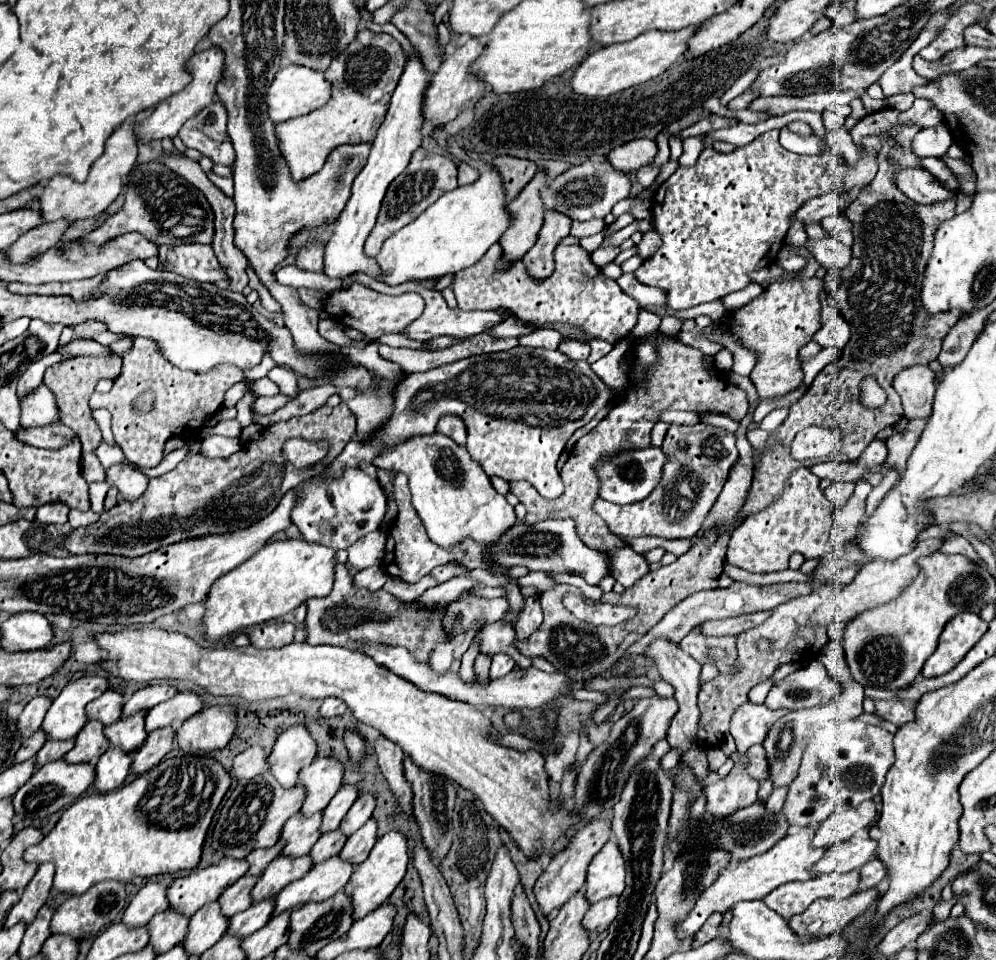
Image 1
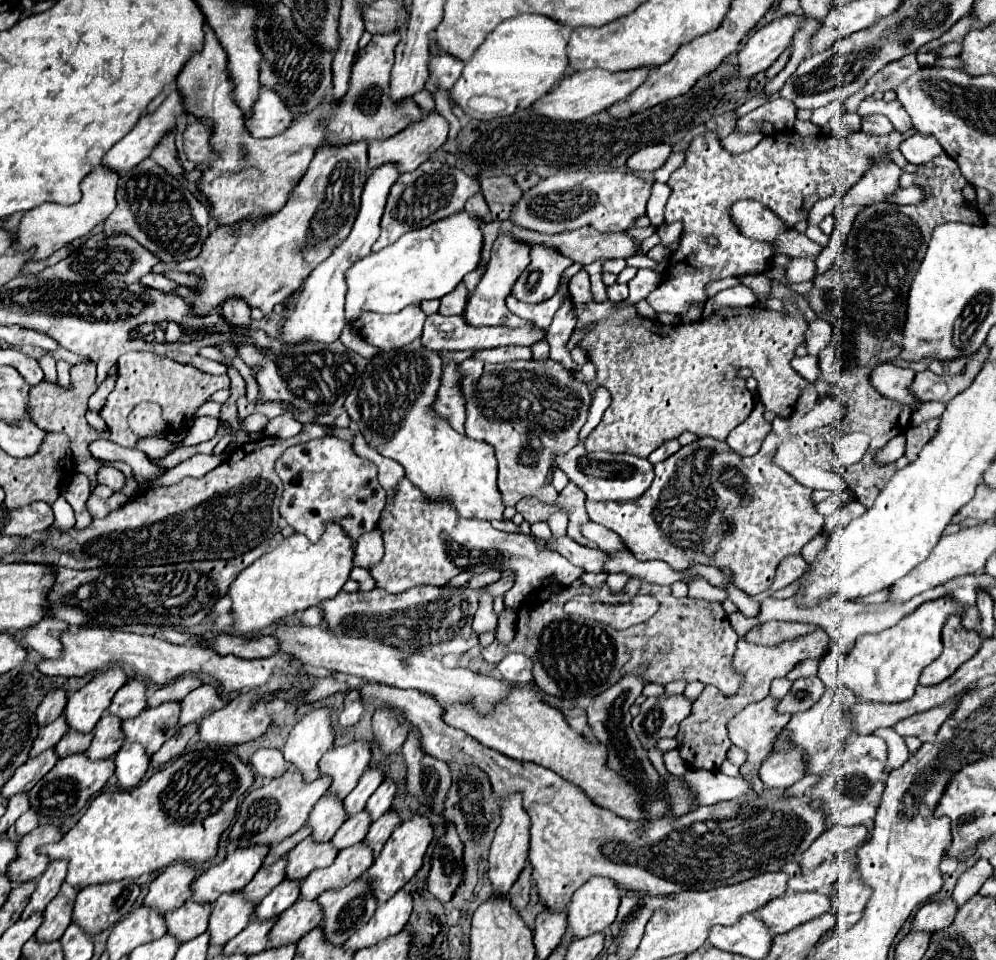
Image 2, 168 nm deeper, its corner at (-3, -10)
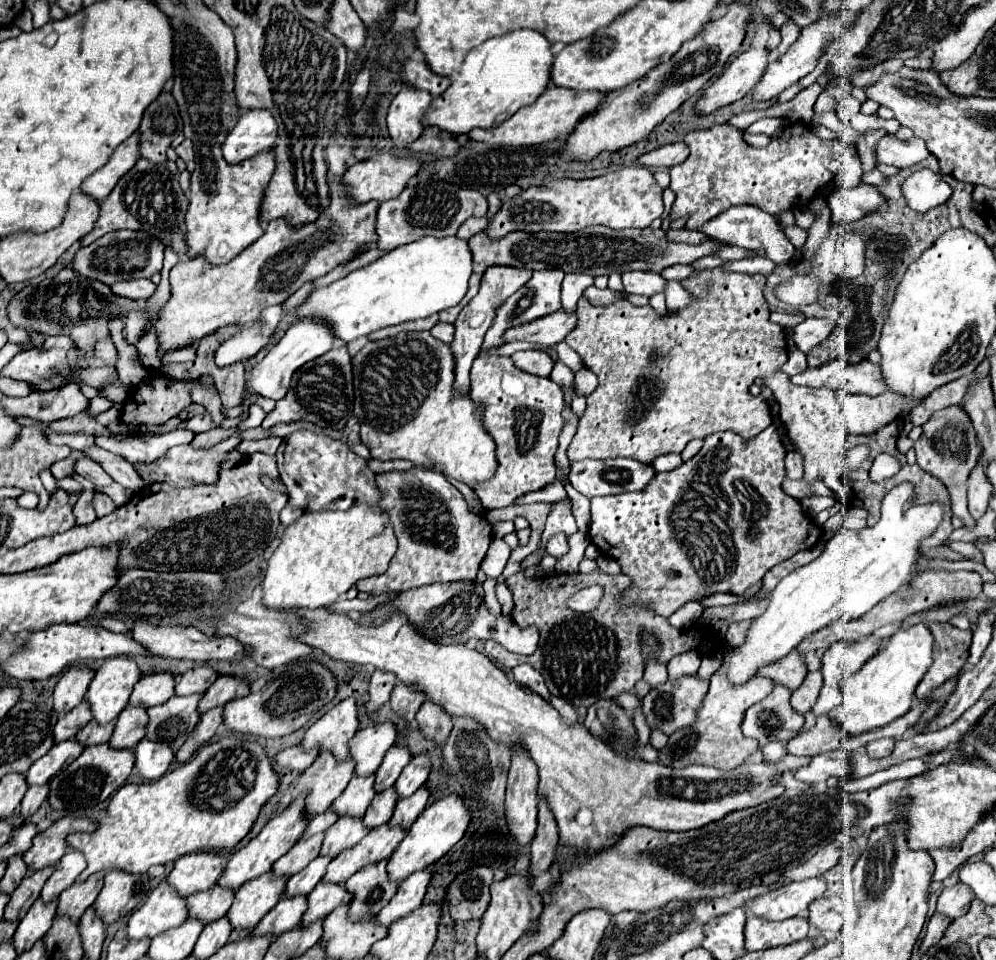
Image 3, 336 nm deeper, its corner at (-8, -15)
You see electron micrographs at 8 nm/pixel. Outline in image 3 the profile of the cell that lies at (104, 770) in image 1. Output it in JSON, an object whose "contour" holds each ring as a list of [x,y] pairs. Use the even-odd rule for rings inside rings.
{"contour":[[[143,739],[135,747],[135,769],[147,781],[159,779],[173,761],[173,749],[165,743]]]}

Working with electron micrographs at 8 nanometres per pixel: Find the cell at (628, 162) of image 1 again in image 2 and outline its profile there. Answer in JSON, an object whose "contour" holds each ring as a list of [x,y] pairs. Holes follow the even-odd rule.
{"contour":[[[658,144],[658,146],[648,146],[638,150],[636,154],[632,154],[628,158],[628,170],[634,174],[642,174],[642,172],[654,172],[660,166],[664,166],[664,162],[668,160],[672,148],[668,144]]]}

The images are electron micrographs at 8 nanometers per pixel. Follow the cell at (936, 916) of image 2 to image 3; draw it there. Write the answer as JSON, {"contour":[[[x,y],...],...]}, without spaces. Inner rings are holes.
{"contour":[[[965,883],[945,887],[943,893],[939,895],[939,901],[937,901],[937,913],[947,915],[951,921],[959,919],[967,913],[971,899],[973,899],[971,889]]]}

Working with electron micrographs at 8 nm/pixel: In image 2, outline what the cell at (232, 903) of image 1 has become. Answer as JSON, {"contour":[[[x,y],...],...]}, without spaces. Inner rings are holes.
{"contour":[[[282,856],[278,862],[270,866],[262,866],[256,876],[250,880],[250,884],[242,890],[242,894],[254,902],[260,902],[274,886],[278,886],[286,876],[286,860],[288,856]]]}

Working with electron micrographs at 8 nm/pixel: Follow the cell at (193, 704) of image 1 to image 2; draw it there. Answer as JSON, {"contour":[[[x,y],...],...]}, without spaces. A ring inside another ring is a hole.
{"contour":[[[202,684],[200,688],[192,690],[182,700],[182,712],[180,712],[180,726],[186,726],[190,722],[198,722],[206,718],[210,712],[220,710],[224,706],[224,698],[218,694],[218,688],[214,684]]]}

